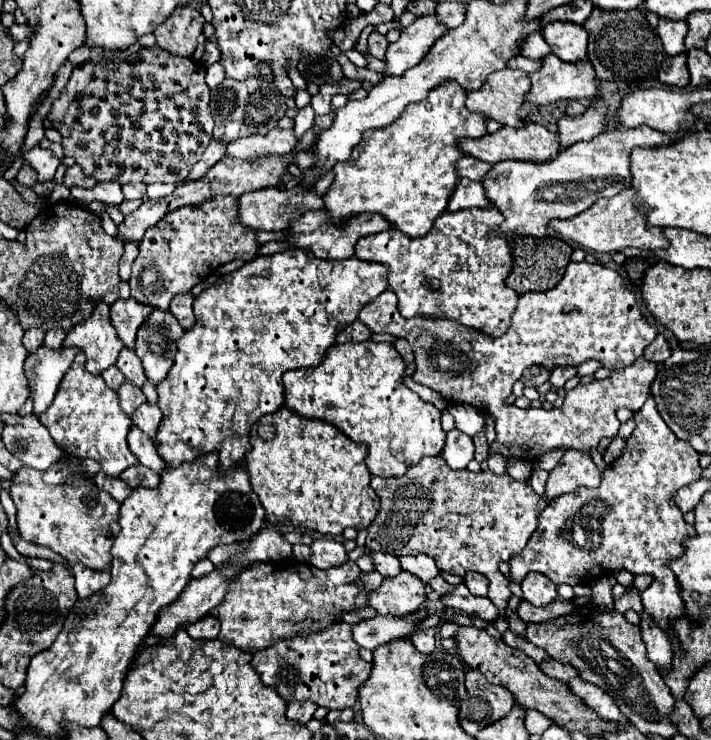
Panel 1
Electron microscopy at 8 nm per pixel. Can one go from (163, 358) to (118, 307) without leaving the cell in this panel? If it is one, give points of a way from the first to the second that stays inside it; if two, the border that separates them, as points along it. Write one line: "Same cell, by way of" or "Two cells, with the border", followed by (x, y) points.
Two cells, with the border (134, 350), (137, 331), (154, 308)

